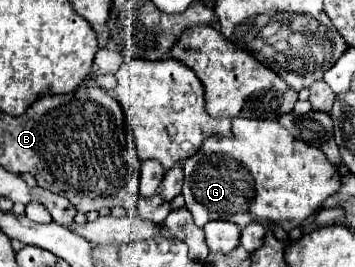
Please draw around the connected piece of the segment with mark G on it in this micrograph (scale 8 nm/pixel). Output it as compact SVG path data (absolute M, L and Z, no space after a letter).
M235 117L231 123L231 137L209 137L203 141L195 157L187 157L187 161L183 161L185 179L181 193L185 197L185 207L195 219L195 225L203 227L209 221L221 219L245 227L247 223L259 221L263 225L279 223L285 231L291 231L339 189L339 169L331 165L317 147L297 141L283 125L279 125L279 121Z

